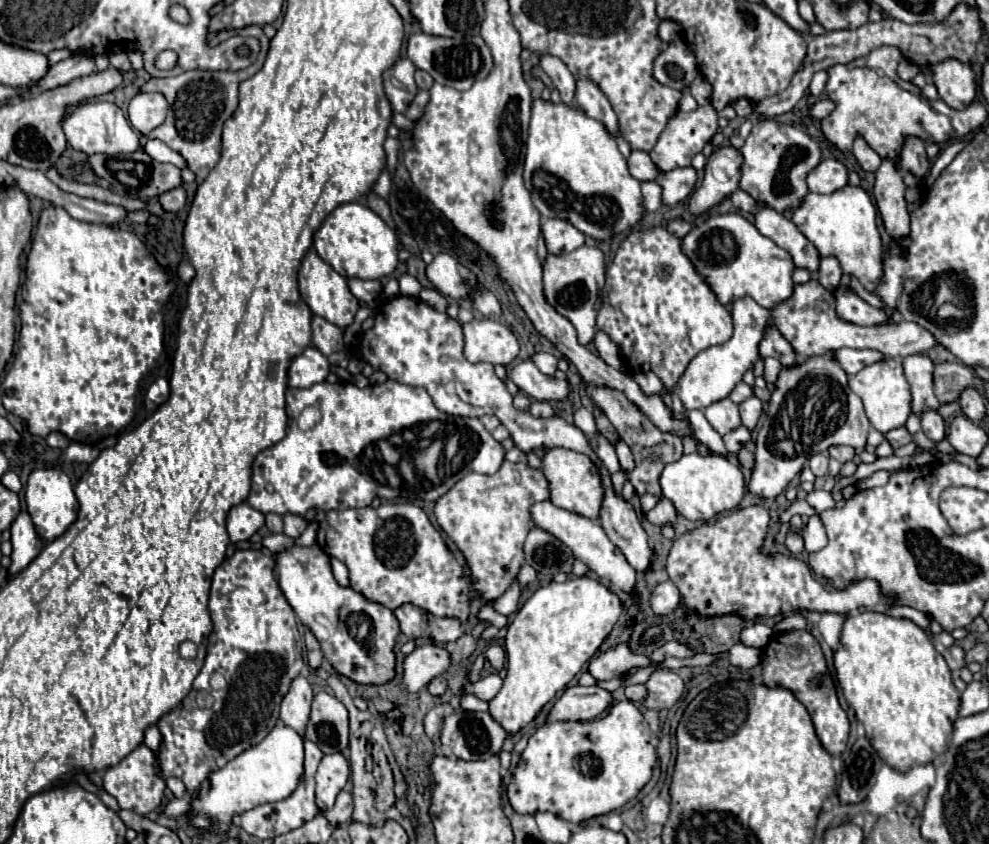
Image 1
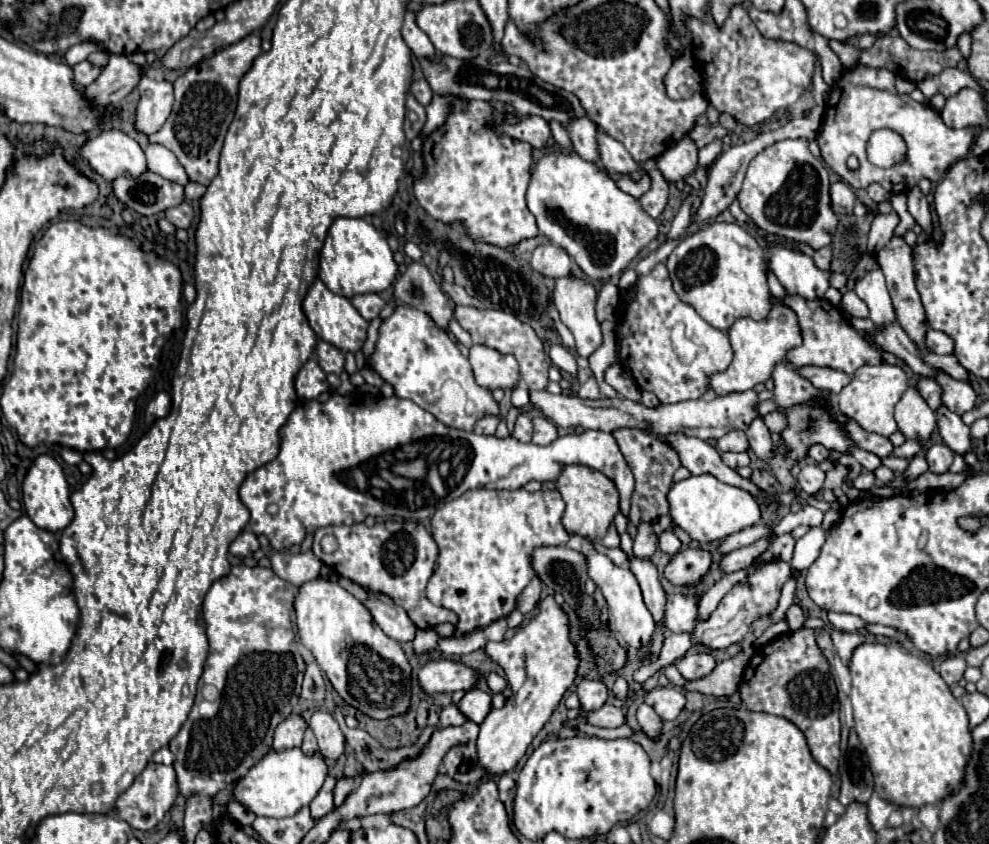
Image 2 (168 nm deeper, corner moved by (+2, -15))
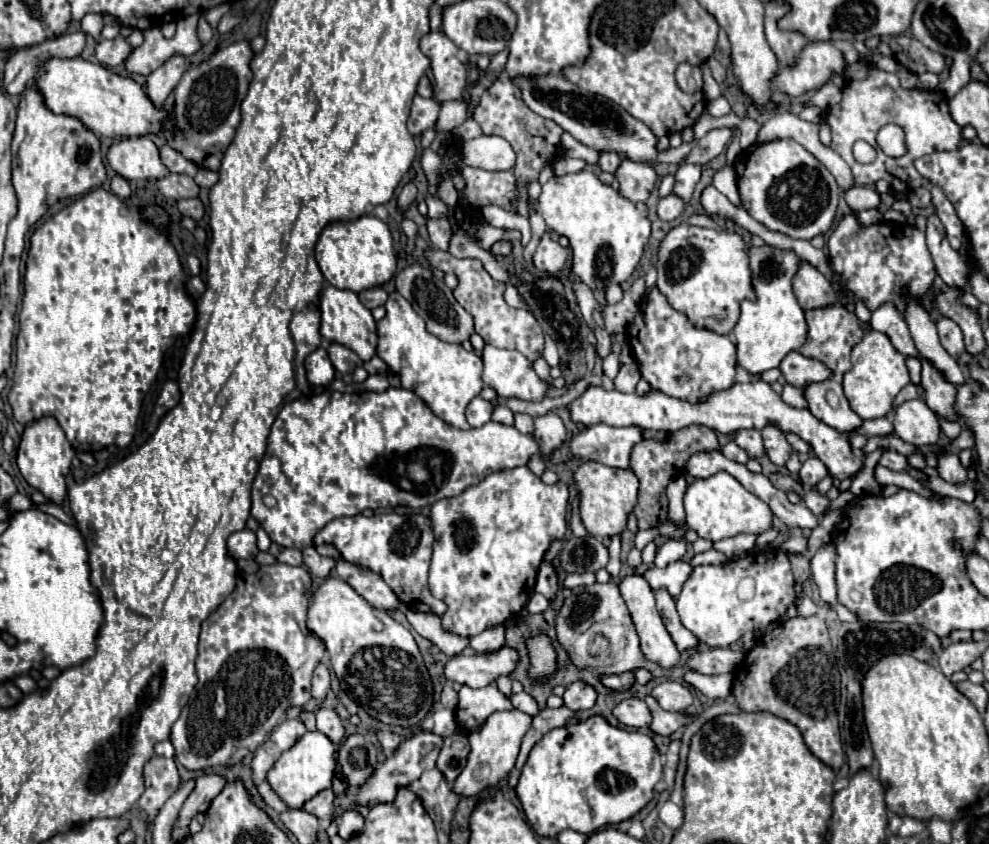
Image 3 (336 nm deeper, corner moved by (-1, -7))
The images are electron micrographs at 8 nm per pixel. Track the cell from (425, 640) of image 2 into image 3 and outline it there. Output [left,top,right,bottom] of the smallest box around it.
[428,466,570,638]

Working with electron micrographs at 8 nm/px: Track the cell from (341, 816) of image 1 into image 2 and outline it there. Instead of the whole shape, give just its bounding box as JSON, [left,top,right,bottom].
[335,778,353,808]

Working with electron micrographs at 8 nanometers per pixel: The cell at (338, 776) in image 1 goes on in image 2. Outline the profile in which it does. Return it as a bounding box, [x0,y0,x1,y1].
[309,776,337,820]

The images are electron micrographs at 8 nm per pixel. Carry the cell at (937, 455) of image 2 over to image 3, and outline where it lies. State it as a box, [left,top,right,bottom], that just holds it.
[938,452,968,484]

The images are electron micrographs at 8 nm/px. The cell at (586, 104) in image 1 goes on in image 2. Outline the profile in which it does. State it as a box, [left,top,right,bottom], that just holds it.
[597,130,641,178]

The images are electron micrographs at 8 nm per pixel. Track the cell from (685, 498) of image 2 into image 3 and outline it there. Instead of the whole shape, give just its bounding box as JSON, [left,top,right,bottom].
[684,472,772,540]

